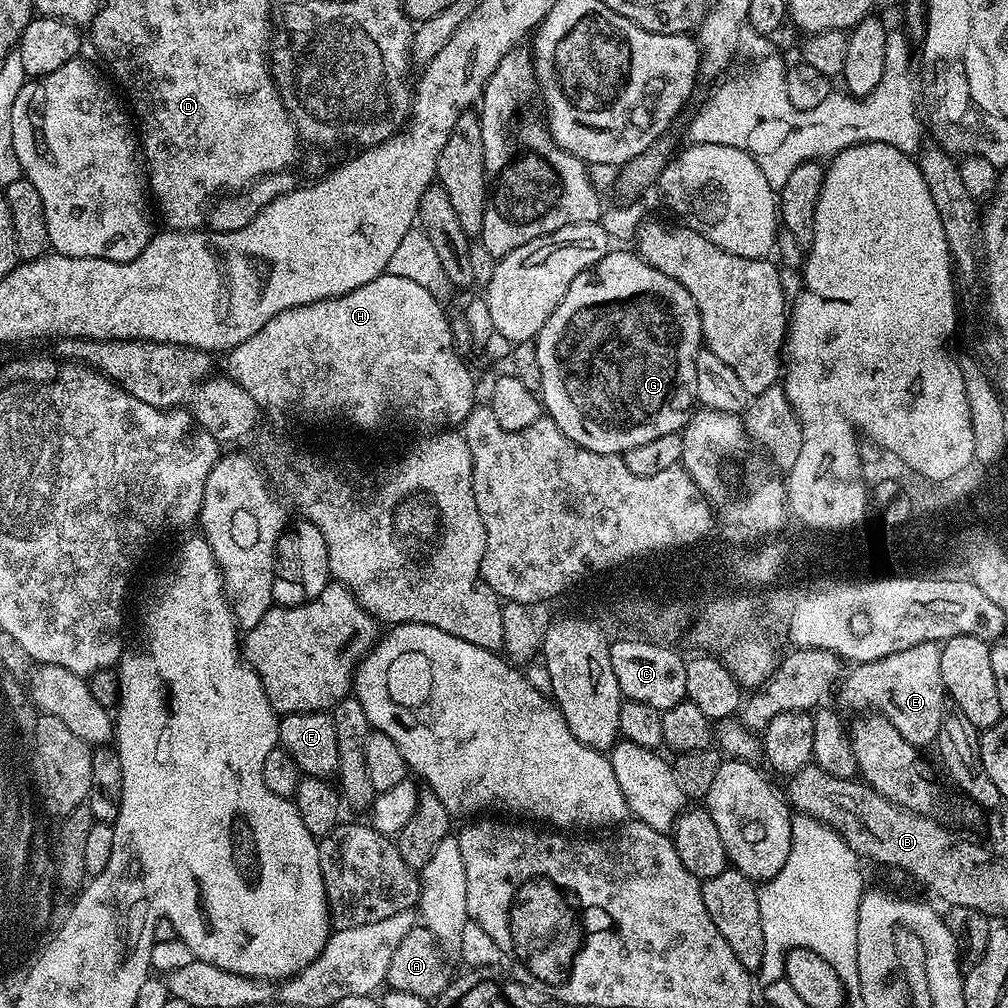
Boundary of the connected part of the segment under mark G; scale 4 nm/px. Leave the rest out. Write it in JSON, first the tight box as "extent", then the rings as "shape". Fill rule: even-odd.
{"extent":[534,251,703,456],"shape":[[[609,251],[608,255],[602,257],[587,272],[578,274],[578,278],[574,278],[574,282],[570,282],[570,290],[566,290],[566,294],[554,310],[554,314],[550,314],[550,318],[542,326],[540,333],[534,337],[542,370],[542,386],[539,395],[542,397],[543,411],[546,413],[547,419],[553,420],[558,426],[558,430],[562,430],[562,434],[566,434],[566,438],[578,442],[578,446],[582,446],[586,450],[594,450],[598,454],[610,454],[611,456],[623,454],[634,446],[642,446],[645,442],[651,442],[653,438],[662,438],[662,434],[680,432],[698,404],[696,359],[702,350],[703,338],[700,311],[694,298],[690,298],[690,294],[683,286],[674,282],[674,278],[662,274],[662,270],[647,264],[635,251]]]}

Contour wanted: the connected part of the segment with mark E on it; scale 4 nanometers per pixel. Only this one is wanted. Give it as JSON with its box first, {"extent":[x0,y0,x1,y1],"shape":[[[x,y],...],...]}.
{"extent":[839,643,946,746],"shape":[[[939,643],[919,644],[874,662],[855,665],[851,669],[853,672],[849,676],[847,673],[839,685],[841,702],[848,708],[879,712],[891,722],[894,730],[898,730],[898,734],[902,734],[902,738],[906,738],[906,742],[917,746],[935,745],[940,724],[946,715],[946,689],[942,682],[940,650]]]}

